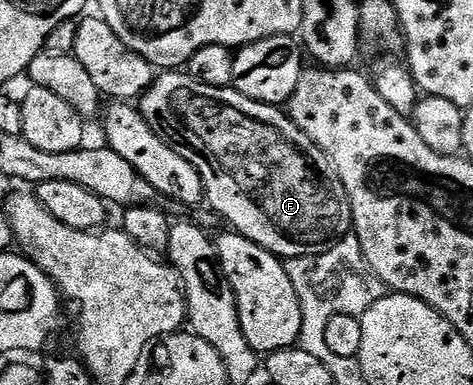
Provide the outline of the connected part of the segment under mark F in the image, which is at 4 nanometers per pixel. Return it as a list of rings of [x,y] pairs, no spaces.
[[[166,70],[155,79],[149,89],[142,93],[140,111],[144,122],[148,122],[148,126],[155,134],[164,142],[168,142],[168,146],[172,146],[172,150],[176,150],[176,154],[180,154],[180,158],[184,158],[188,162],[192,162],[192,166],[196,166],[196,170],[202,175],[204,182],[205,203],[207,205],[210,203],[230,223],[227,225],[233,231],[248,237],[249,240],[256,242],[262,248],[267,248],[273,256],[286,260],[291,260],[297,256],[319,256],[331,241],[343,235],[344,229],[342,227],[345,224],[347,227],[350,220],[350,203],[338,177],[338,170],[331,164],[330,159],[314,145],[312,138],[308,138],[308,134],[304,134],[304,130],[300,130],[300,126],[293,124],[289,115],[281,107],[273,104],[261,104],[252,98],[244,98],[244,94],[240,94],[232,86],[229,88],[204,86],[193,80],[185,71]]]

